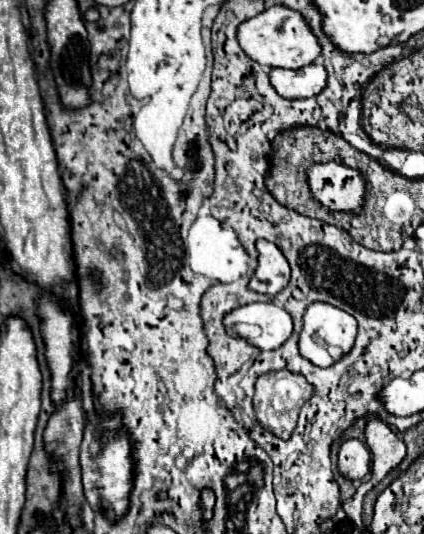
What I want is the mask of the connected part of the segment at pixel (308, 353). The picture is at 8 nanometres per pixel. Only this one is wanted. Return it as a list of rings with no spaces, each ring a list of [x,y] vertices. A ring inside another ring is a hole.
[[[313,302],[307,306],[303,314],[303,328],[299,334],[299,354],[309,362],[313,362],[315,366],[327,368],[353,348],[355,336],[357,336],[357,320],[351,314],[327,302]]]

